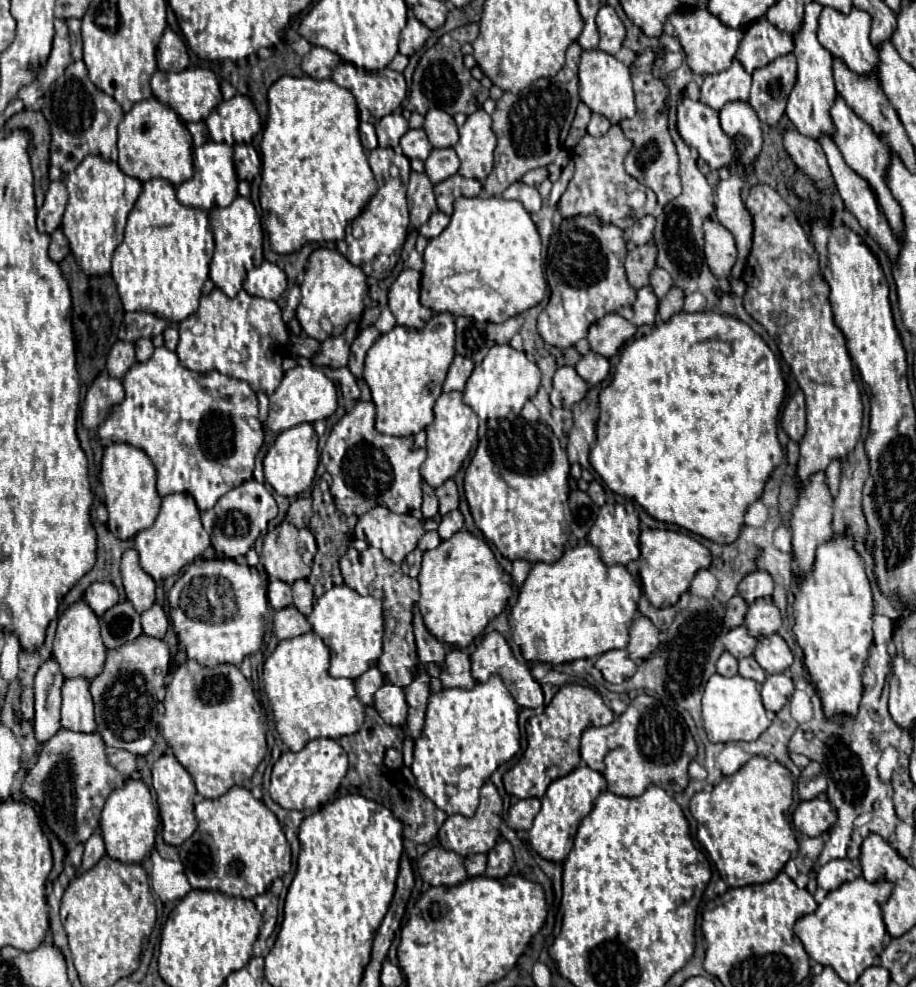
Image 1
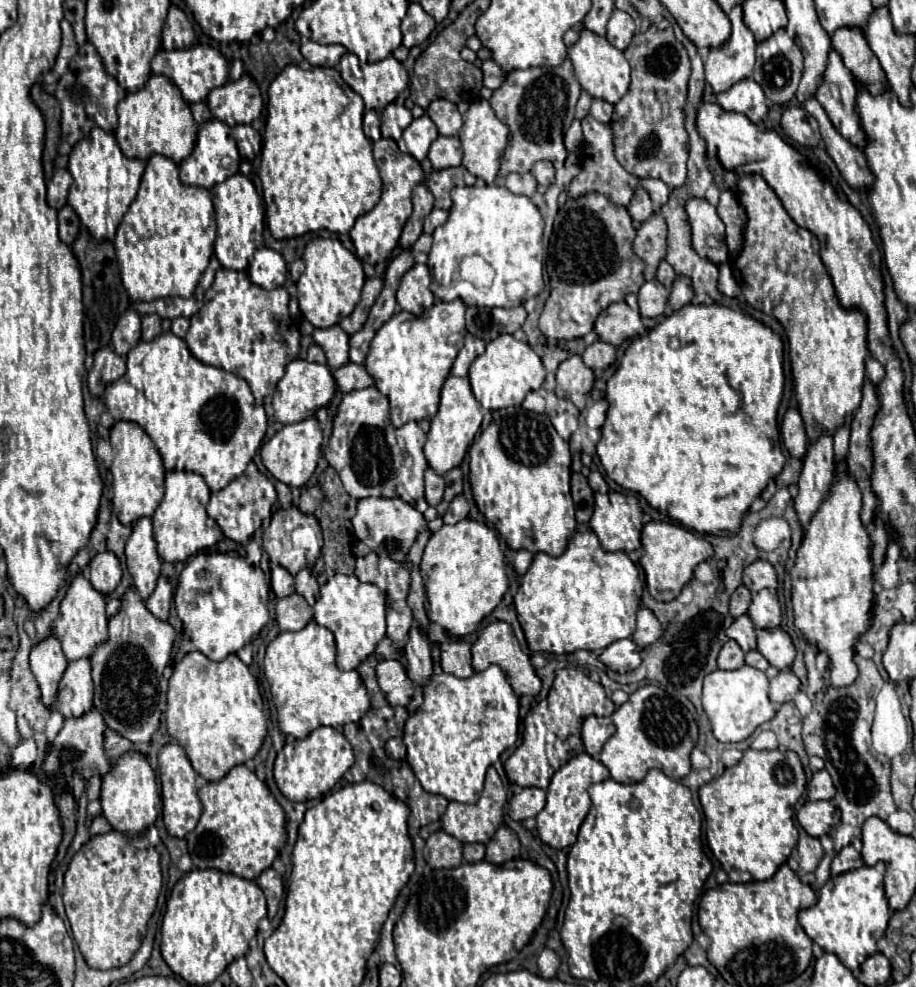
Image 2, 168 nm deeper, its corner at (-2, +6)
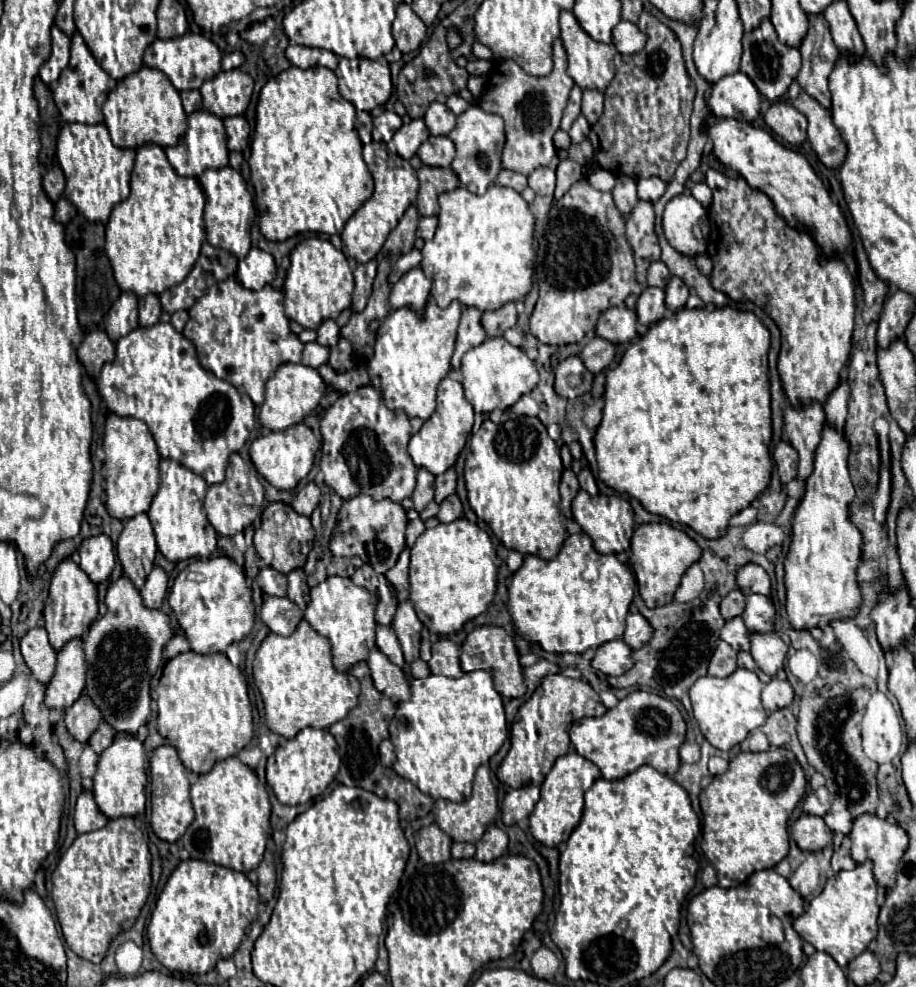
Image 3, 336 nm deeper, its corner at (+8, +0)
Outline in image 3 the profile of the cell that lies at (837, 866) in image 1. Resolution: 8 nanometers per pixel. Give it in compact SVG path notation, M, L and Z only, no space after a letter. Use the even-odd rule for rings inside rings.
M840 846L840 848L834 852L834 856L832 856L832 868L834 868L836 872L840 872L840 870L854 870L854 868L856 868L856 862L852 860L850 852L848 852L844 846Z

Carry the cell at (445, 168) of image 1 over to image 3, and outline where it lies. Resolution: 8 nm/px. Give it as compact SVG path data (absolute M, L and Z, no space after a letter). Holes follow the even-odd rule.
M430 136L418 150L422 164L426 166L442 166L450 168L454 158L454 144L448 136Z

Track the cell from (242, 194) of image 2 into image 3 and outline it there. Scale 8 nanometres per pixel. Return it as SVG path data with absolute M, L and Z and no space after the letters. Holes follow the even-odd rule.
M224 166L220 170L204 170L198 182L202 184L202 190L206 196L204 226L206 226L208 242L212 246L232 252L238 260L242 260L250 250L250 226L256 218L254 200L252 200L252 194L248 192L244 178L234 168Z

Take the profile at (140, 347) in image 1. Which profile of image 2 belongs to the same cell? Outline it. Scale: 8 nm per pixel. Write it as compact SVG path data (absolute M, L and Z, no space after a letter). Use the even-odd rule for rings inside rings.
M156 314L142 318L142 340L154 340L160 332L160 318Z

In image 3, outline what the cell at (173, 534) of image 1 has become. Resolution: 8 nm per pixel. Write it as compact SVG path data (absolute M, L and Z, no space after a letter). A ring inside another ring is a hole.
M162 460L160 462L160 490L152 500L152 506L148 510L158 550L170 560L188 560L188 558L208 558L216 550L216 532L208 526L208 518L204 512L204 496L206 496L206 480L192 470L184 468L182 464L174 460Z

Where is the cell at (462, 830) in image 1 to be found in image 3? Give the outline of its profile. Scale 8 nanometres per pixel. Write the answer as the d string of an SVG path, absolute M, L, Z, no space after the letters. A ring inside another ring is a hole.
M480 766L476 770L476 778L474 778L474 792L470 796L470 800L466 802L450 802L450 800L436 800L434 804L434 816L436 816L436 824L454 840L454 842L472 842L476 844L484 830L488 828L490 822L494 822L498 814L498 796L496 796L496 788L490 780L490 768L488 766Z

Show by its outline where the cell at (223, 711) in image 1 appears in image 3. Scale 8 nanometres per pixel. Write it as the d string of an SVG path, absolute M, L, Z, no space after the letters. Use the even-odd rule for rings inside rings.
M192 650L168 660L164 674L156 686L158 692L158 732L166 738L166 744L174 746L182 764L196 772L206 774L212 766L228 756L236 756L252 738L252 704L248 698L248 686L238 666L234 666L226 654L196 654Z

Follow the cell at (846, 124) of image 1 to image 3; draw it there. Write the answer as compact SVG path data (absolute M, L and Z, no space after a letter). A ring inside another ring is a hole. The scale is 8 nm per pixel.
M810 14L808 22L808 32L800 42L802 70L796 80L824 108L830 108L828 74L832 72L832 66L840 52L832 40L828 22L822 14Z

